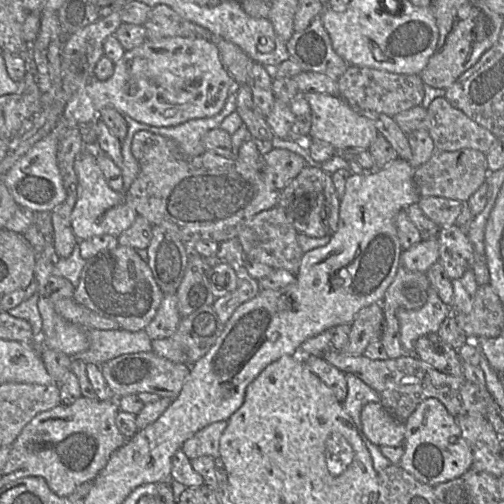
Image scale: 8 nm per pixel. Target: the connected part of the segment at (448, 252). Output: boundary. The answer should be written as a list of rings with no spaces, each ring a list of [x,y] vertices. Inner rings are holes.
[[[454,224],[441,227],[438,234],[439,260],[450,279],[460,279],[472,268],[478,286],[490,282],[486,260],[477,260],[467,234]]]

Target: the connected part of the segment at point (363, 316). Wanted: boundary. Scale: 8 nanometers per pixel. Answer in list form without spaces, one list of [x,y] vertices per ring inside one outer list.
[[[381,302],[362,308],[351,323],[348,343],[340,351],[349,355],[363,355],[367,345],[380,339],[383,328],[383,308]]]

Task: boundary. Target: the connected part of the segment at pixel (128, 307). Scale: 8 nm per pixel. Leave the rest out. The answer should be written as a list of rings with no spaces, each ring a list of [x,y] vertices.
[[[118,244],[86,261],[72,299],[89,310],[115,321],[119,329],[137,332],[145,330],[154,319],[164,296],[148,263],[142,260],[137,250]]]

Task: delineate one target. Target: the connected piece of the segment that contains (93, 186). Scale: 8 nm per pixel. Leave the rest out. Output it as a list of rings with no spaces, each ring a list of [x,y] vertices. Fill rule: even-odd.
[[[82,151],[74,161],[78,178],[78,199],[71,213],[71,227],[76,238],[87,240],[94,236],[109,234],[119,237],[138,217],[130,206],[124,192],[112,190],[99,168],[94,151]]]

